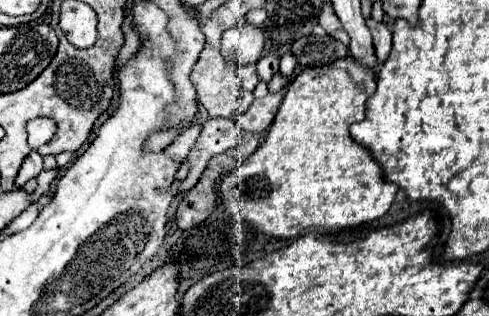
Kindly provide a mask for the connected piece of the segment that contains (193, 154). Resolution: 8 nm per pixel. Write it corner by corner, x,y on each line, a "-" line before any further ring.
208,119
202,127
202,133
200,133
196,145
192,147
192,151
188,155
190,173
180,183
180,191
188,191
198,183
208,159
212,159
214,155
226,153
228,149
234,149
240,143
242,143
242,129
234,121

